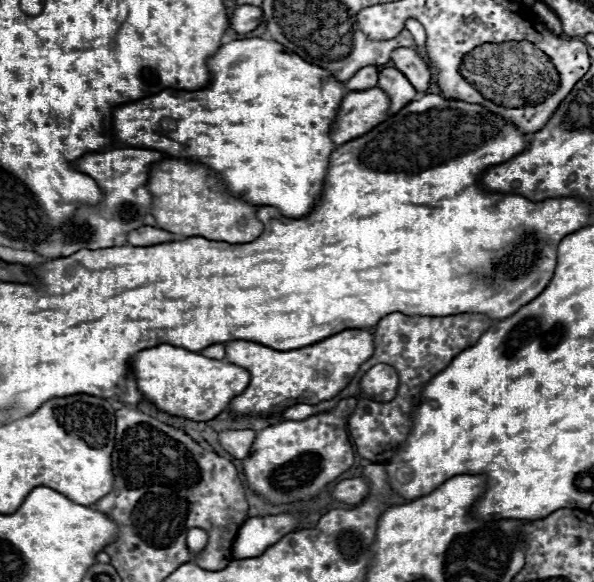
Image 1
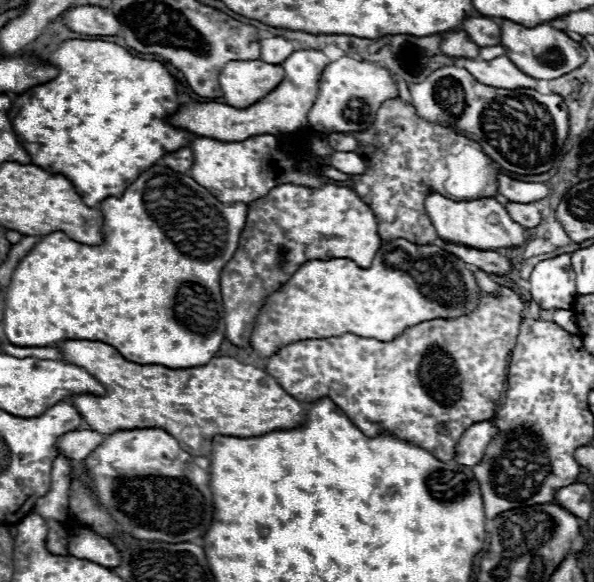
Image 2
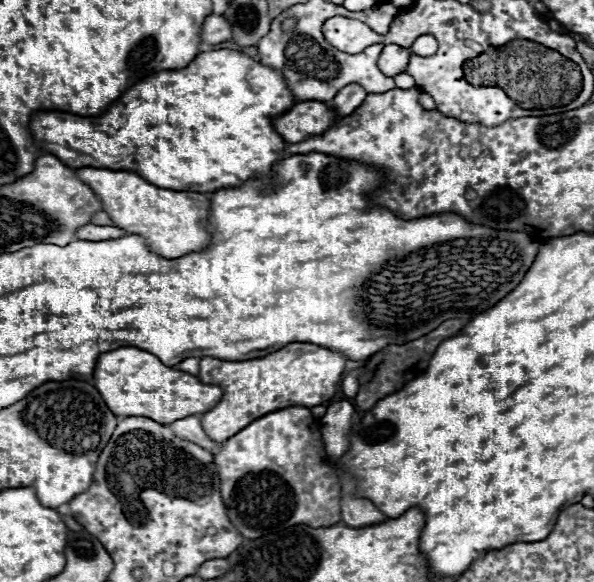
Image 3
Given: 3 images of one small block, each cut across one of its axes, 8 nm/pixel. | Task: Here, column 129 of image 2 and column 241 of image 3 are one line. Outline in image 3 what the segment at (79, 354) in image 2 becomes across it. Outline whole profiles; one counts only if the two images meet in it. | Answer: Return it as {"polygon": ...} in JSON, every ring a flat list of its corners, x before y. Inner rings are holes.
{"polygon":[[294,342,272,354,254,360,228,362,218,358,202,358,198,378,204,384,218,384,224,388,224,396,216,408,202,414,202,424,212,440,226,442,236,432,246,428,250,422,288,408,288,406,320,406,334,398,340,376,344,372,346,358,340,352,316,346]]}

